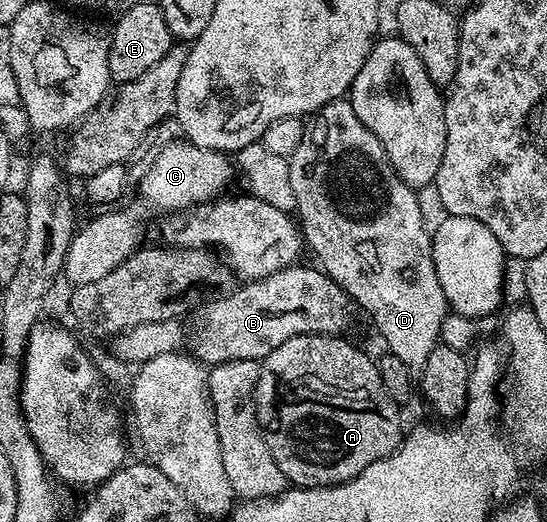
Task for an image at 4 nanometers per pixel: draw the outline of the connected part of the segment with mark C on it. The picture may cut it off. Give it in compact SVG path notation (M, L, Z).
M178 138L166 144L150 160L150 168L144 178L137 181L138 205L135 208L106 210L103 216L90 220L75 231L66 255L65 279L77 286L96 282L112 274L120 262L124 262L138 251L142 240L142 224L138 216L145 212L162 212L161 214L178 214L196 204L209 204L227 191L230 179L235 179L236 164L227 153L214 149L201 149L185 138Z

